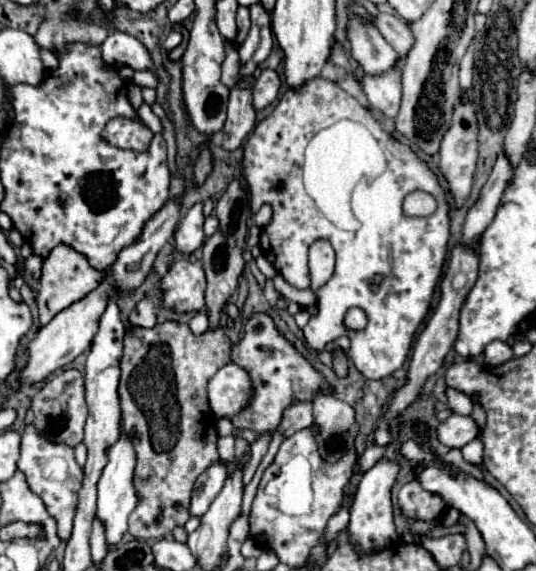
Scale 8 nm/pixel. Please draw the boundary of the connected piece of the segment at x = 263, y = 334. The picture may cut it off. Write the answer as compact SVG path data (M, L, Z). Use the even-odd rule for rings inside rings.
M255 312L245 322L245 334L237 344L231 344L231 360L245 368L253 380L253 396L251 404L231 418L231 422L239 428L247 428L257 432L261 438L265 432L273 434L281 424L283 412L295 402L313 402L317 394L333 394L327 378L315 370L307 358L299 354L299 350L277 330L273 318L265 312Z

